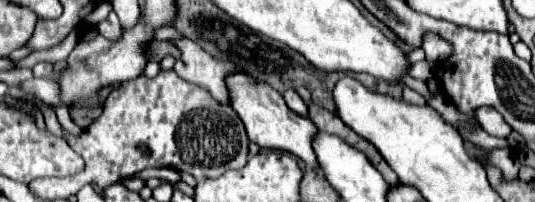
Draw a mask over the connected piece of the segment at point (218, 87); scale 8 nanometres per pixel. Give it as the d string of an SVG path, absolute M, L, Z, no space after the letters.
M179 40L177 46L181 48L181 58L175 62L173 70L189 84L205 88L219 104L229 106L229 90L227 90L227 76L243 72L235 64L225 60L217 60L209 56L197 42L193 40Z

